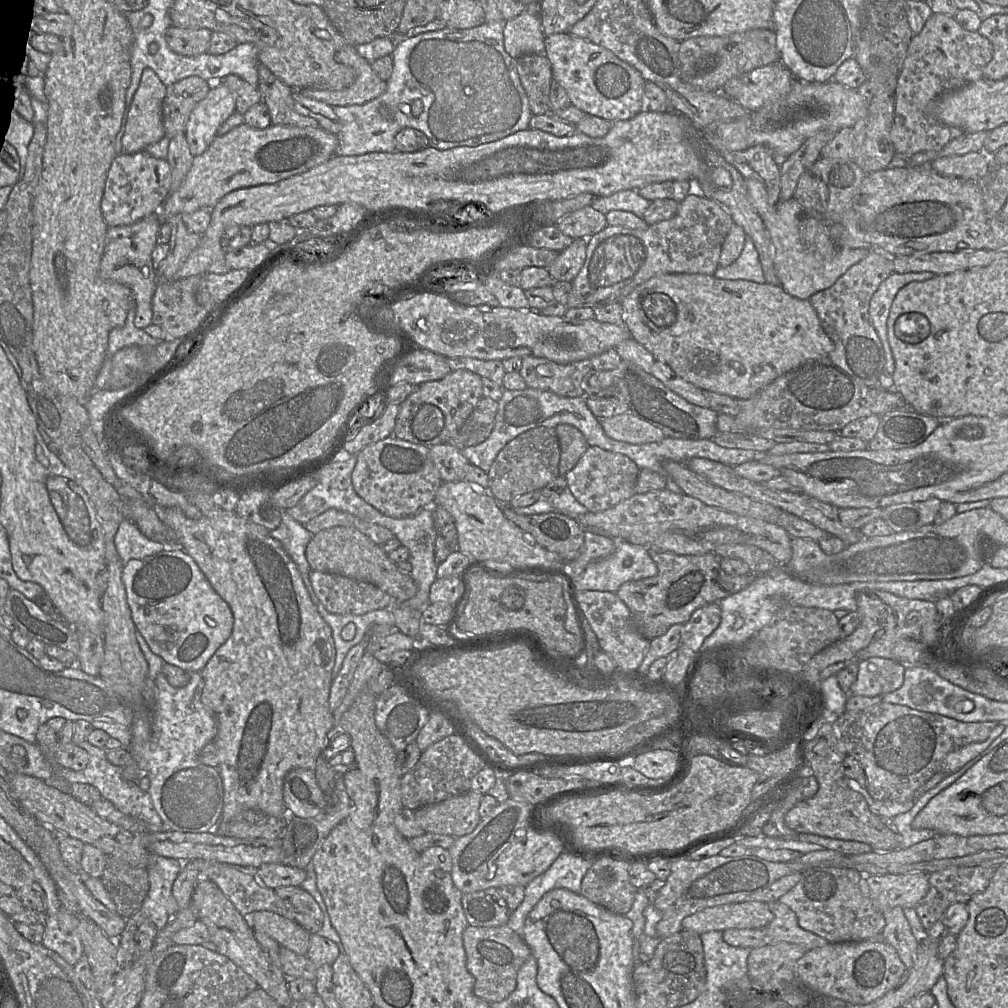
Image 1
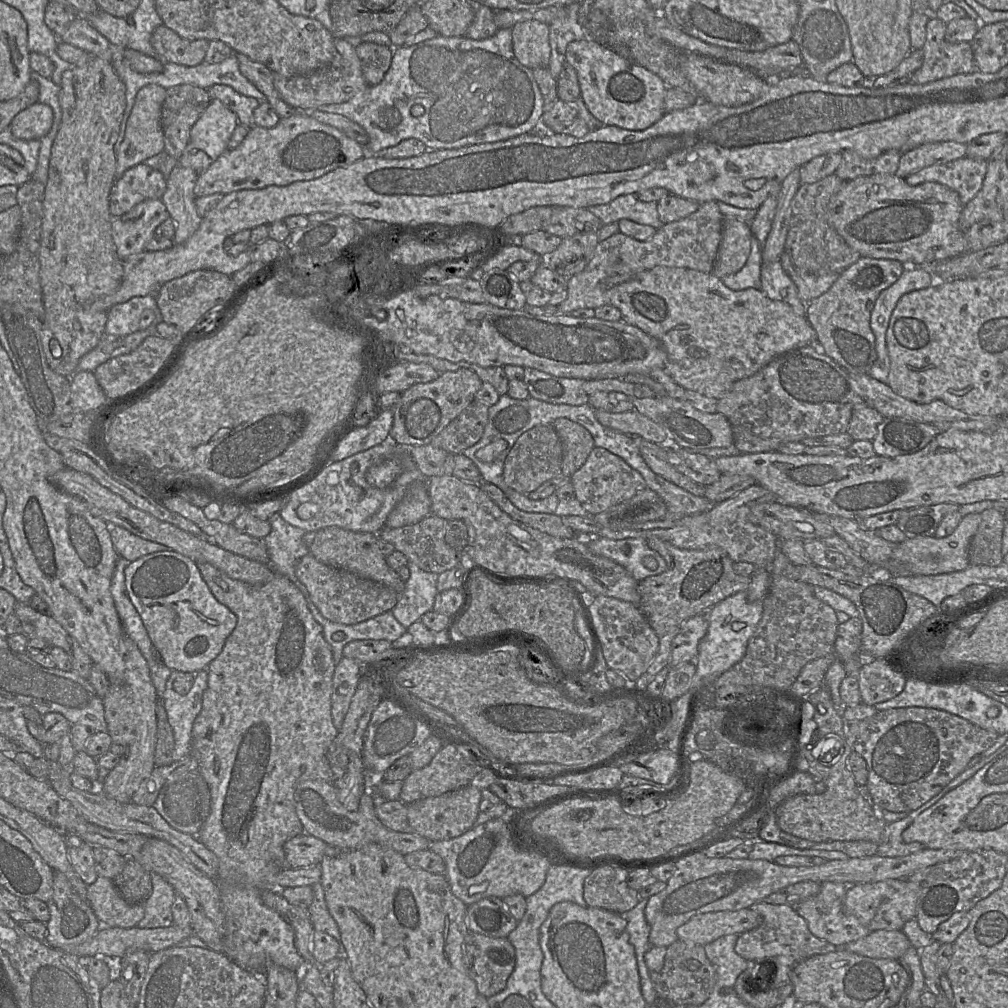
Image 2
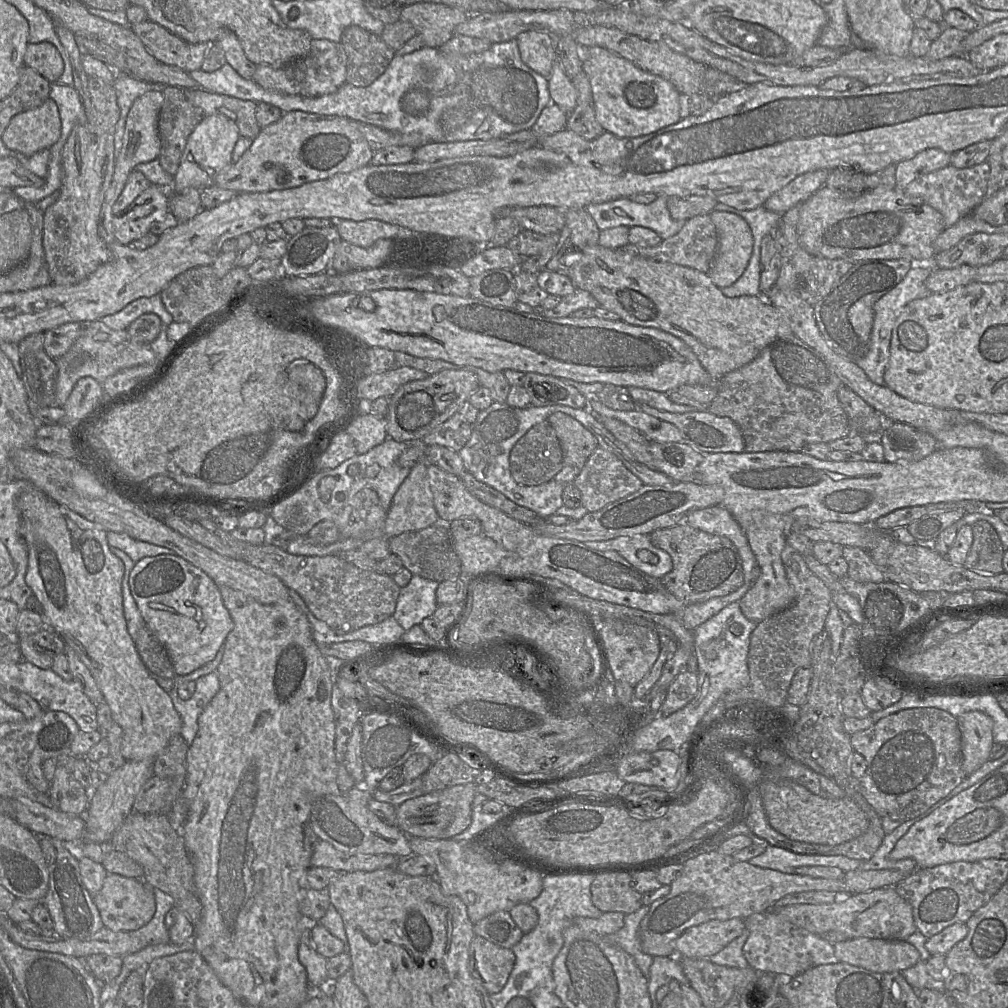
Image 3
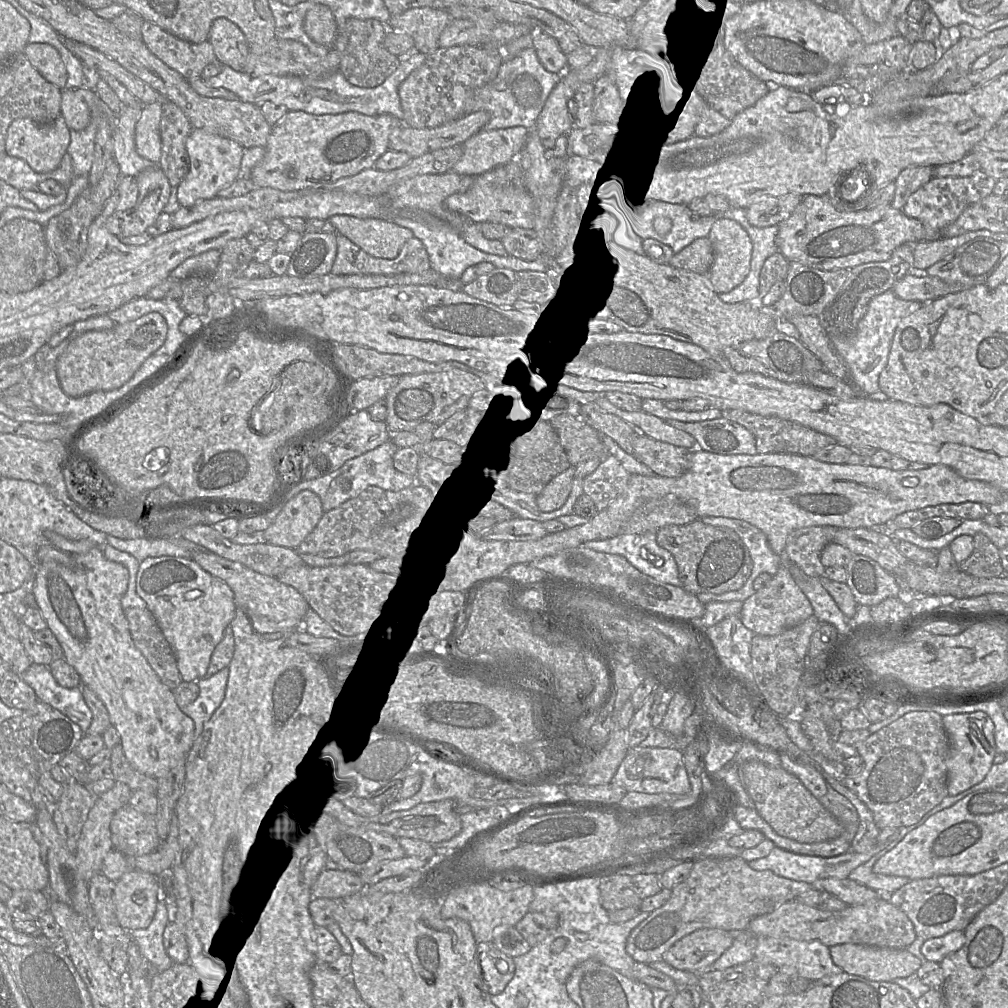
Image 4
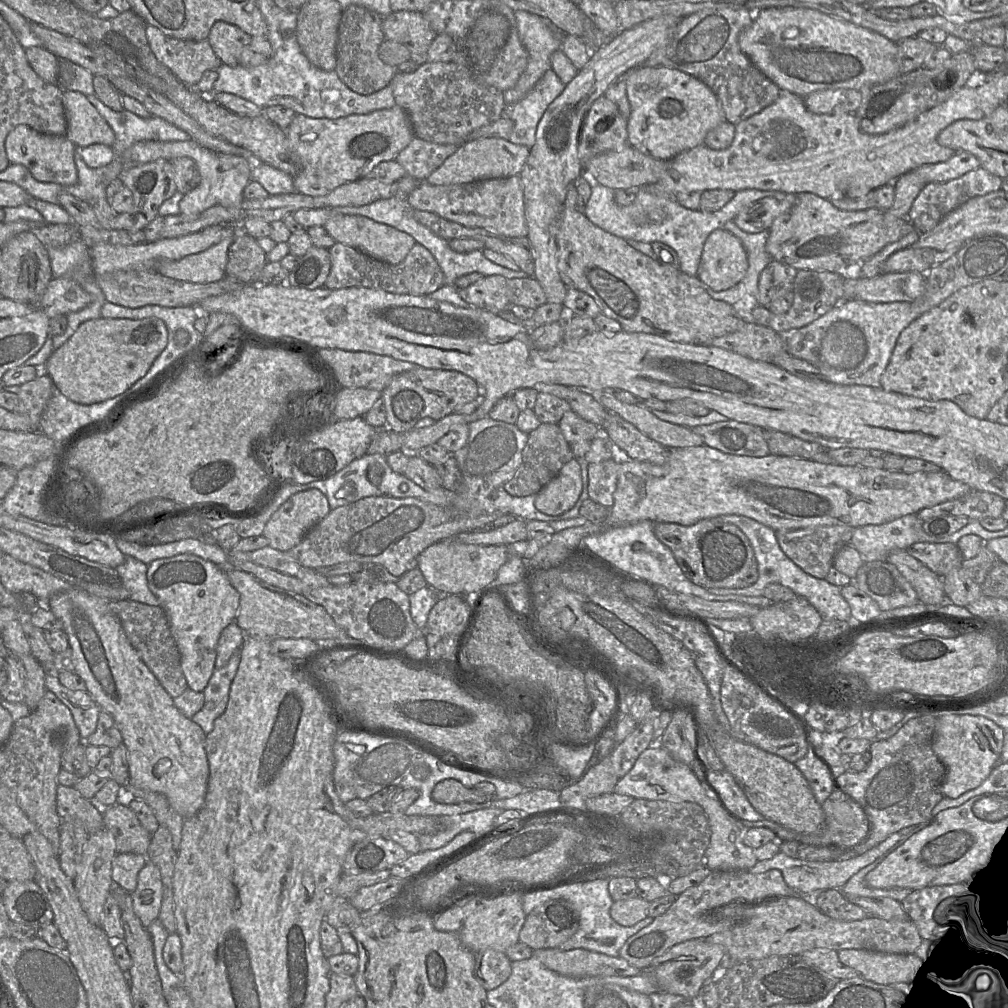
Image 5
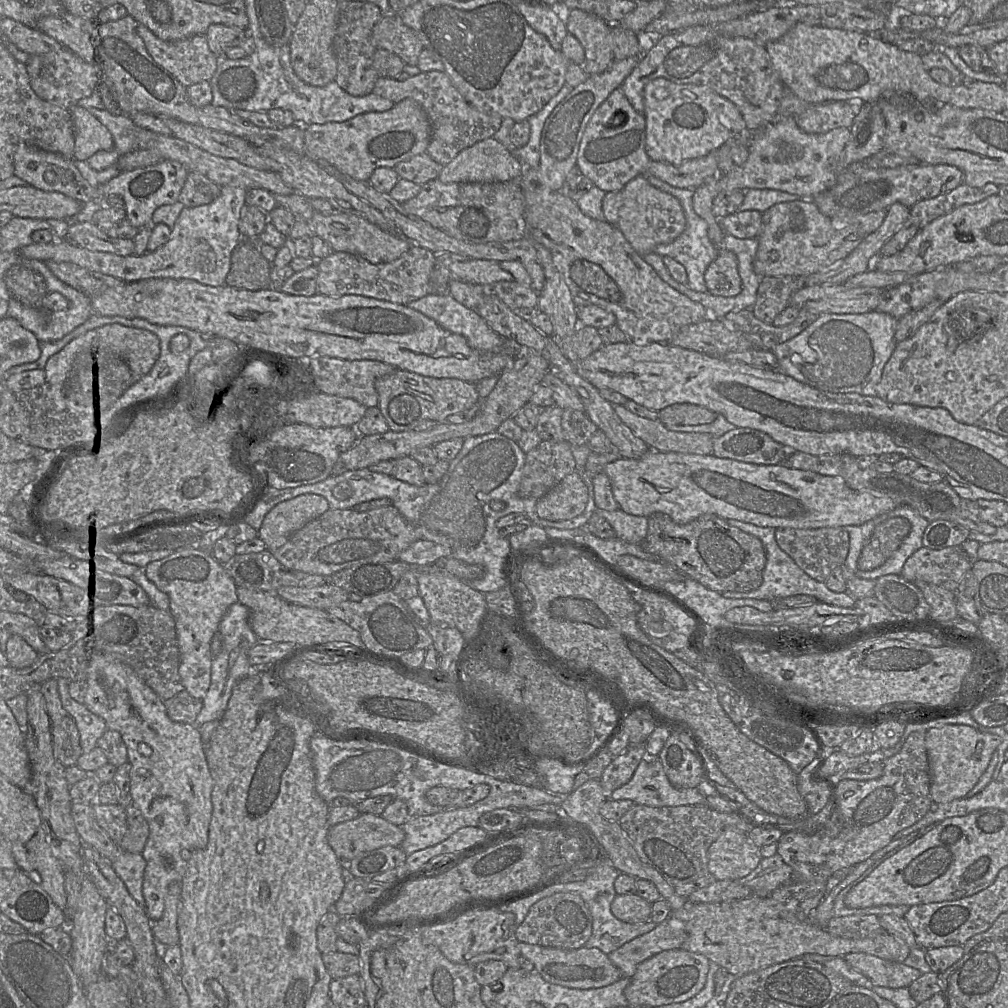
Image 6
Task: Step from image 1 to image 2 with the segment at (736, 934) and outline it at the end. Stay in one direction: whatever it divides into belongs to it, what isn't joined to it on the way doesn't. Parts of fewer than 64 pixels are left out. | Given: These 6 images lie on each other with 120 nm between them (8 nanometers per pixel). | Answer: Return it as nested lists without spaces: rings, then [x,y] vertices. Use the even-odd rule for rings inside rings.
[[[758,902],[750,908],[763,917],[763,922],[757,928],[740,934],[735,944],[736,953],[749,962],[766,957],[777,957],[794,966],[814,955],[827,954],[838,949],[826,940],[814,936],[808,928],[807,921],[789,905]]]

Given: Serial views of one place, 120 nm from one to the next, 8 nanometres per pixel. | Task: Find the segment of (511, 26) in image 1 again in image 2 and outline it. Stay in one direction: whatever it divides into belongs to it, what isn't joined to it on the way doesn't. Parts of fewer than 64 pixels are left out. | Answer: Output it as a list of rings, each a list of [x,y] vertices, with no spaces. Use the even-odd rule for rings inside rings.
[[[529,20],[515,24],[511,29],[515,57],[529,69],[549,66],[551,47],[549,25]]]

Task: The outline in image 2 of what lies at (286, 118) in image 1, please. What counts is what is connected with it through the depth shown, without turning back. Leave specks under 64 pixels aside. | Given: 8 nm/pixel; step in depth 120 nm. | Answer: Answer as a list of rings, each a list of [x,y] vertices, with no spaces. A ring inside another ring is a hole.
[[[236,53],[236,55],[241,74],[265,95],[267,102],[280,116],[280,118],[289,117],[297,111],[280,97],[274,86],[273,71],[264,64],[253,61],[241,53]]]

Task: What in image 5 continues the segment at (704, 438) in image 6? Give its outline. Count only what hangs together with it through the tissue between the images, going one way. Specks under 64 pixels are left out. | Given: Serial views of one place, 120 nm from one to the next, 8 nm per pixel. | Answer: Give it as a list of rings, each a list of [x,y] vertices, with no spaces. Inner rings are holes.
[[[599,393],[597,398],[610,413],[619,415],[633,424],[643,434],[667,449],[694,447],[704,444],[702,437],[690,428],[663,421],[639,403],[626,404],[604,393]]]

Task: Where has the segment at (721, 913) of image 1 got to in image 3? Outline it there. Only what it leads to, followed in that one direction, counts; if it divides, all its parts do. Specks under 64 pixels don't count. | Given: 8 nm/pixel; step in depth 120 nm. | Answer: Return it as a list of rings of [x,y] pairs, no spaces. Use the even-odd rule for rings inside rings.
[[[745,919],[709,920],[687,928],[676,940],[675,954],[678,957],[710,958],[746,928]]]

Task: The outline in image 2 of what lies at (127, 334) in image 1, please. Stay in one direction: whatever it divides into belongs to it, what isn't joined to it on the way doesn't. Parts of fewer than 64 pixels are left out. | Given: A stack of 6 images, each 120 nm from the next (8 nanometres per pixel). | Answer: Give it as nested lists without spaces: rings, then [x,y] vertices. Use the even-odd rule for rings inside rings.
[[[156,294],[134,296],[125,302],[115,304],[108,310],[105,333],[127,335],[140,330],[139,320],[145,309],[152,309],[154,311],[155,320],[152,323],[153,325],[163,321],[157,305]]]

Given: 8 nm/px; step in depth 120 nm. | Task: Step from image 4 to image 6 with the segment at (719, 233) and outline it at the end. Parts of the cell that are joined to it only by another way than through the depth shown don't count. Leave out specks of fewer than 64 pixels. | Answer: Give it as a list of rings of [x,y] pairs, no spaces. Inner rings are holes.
[[[720,249],[714,261],[704,274],[708,292],[723,297],[733,297],[742,290],[742,280],[738,271],[736,255],[726,249]]]

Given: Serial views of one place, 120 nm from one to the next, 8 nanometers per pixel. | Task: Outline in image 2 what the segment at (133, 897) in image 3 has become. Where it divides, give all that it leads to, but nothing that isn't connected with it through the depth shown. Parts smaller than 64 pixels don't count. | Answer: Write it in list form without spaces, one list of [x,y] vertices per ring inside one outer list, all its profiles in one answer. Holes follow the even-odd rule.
[[[101,876],[87,886],[87,901],[102,926],[136,927],[145,914],[142,903],[127,903],[118,892],[113,880]]]

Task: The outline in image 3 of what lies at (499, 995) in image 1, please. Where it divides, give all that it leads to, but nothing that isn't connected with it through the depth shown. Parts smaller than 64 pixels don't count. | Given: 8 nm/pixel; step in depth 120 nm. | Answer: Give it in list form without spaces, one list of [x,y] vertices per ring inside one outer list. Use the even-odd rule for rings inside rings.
[[[475,935],[469,948],[469,972],[490,994],[499,993],[514,968],[512,949],[500,947]]]

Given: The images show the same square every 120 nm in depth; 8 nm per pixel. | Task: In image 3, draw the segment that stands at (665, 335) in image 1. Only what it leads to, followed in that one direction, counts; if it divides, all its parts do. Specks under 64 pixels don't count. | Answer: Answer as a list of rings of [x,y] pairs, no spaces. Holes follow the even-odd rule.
[[[599,244],[585,247],[581,249],[581,258],[568,266],[563,274],[570,278],[576,288],[589,292],[600,307],[616,313],[620,320],[634,326],[656,328],[684,341],[710,374],[714,384],[684,384],[677,390],[702,404],[709,405],[716,398],[721,379],[727,373],[754,360],[775,339],[793,334],[787,314],[761,295],[729,298],[712,282],[708,273],[677,264],[658,262],[623,249],[604,248]]]

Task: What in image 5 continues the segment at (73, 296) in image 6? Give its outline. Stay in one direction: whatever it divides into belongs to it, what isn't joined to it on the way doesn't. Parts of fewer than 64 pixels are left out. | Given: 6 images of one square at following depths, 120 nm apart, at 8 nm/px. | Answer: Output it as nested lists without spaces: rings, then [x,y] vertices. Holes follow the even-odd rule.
[[[77,240],[69,245],[66,245],[61,248],[55,247],[47,247],[48,255],[51,262],[52,269],[52,278],[61,278],[67,277],[75,280],[77,283],[81,285],[81,287],[89,293],[91,296],[91,302],[76,312],[70,312],[66,315],[67,318],[67,328],[61,334],[52,337],[52,344],[54,351],[60,348],[78,329],[78,327],[84,323],[85,321],[91,319],[97,319],[101,317],[101,308],[103,304],[106,302],[105,296],[98,284],[96,283],[96,279],[92,267],[91,267],[91,259],[89,256],[89,247],[83,242],[83,240]]]

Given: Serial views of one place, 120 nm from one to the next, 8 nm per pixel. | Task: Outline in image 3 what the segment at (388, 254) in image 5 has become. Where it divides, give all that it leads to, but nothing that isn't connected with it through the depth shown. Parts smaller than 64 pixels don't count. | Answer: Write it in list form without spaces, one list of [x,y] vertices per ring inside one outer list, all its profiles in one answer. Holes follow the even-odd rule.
[[[368,219],[364,221],[332,220],[343,241],[367,248],[382,238],[392,241],[402,241],[400,238],[400,226],[381,220]]]

